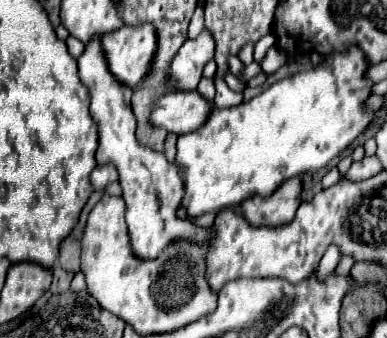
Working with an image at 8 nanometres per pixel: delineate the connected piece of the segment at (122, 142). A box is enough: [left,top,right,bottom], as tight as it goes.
[78,36,206,260]

